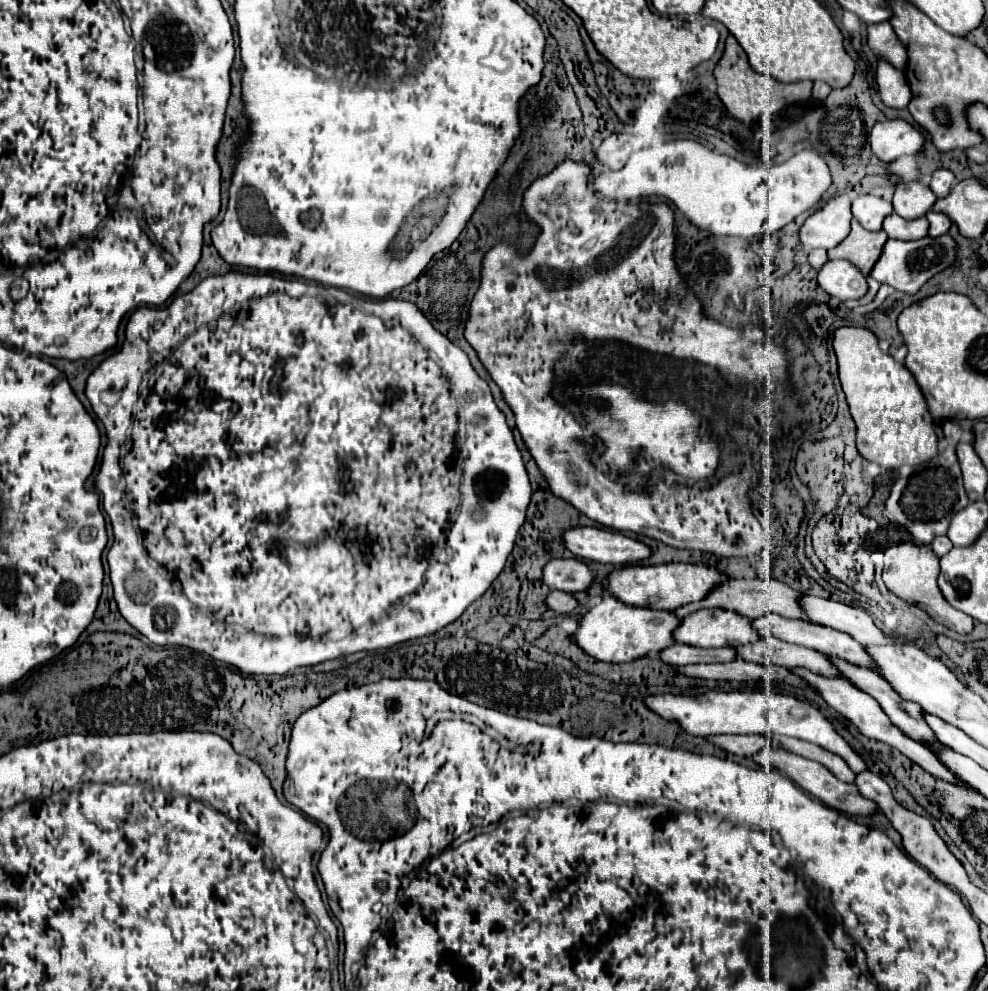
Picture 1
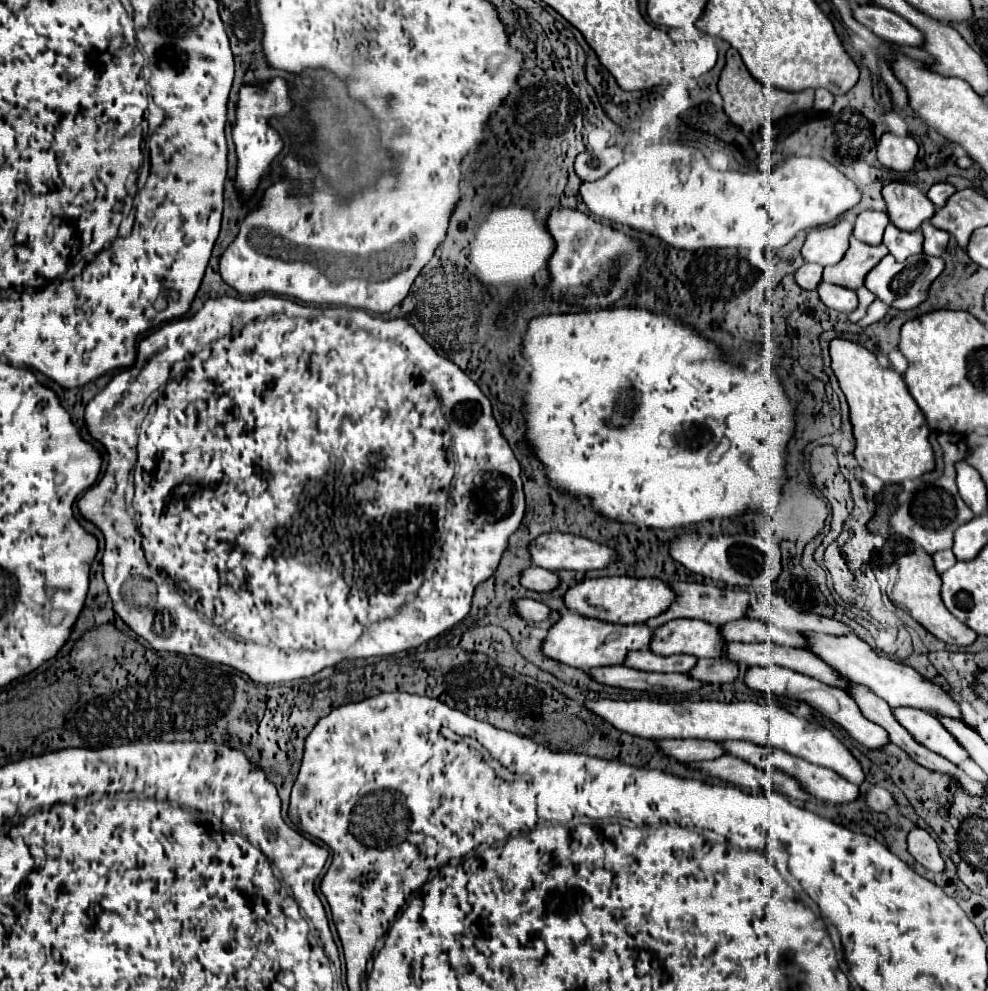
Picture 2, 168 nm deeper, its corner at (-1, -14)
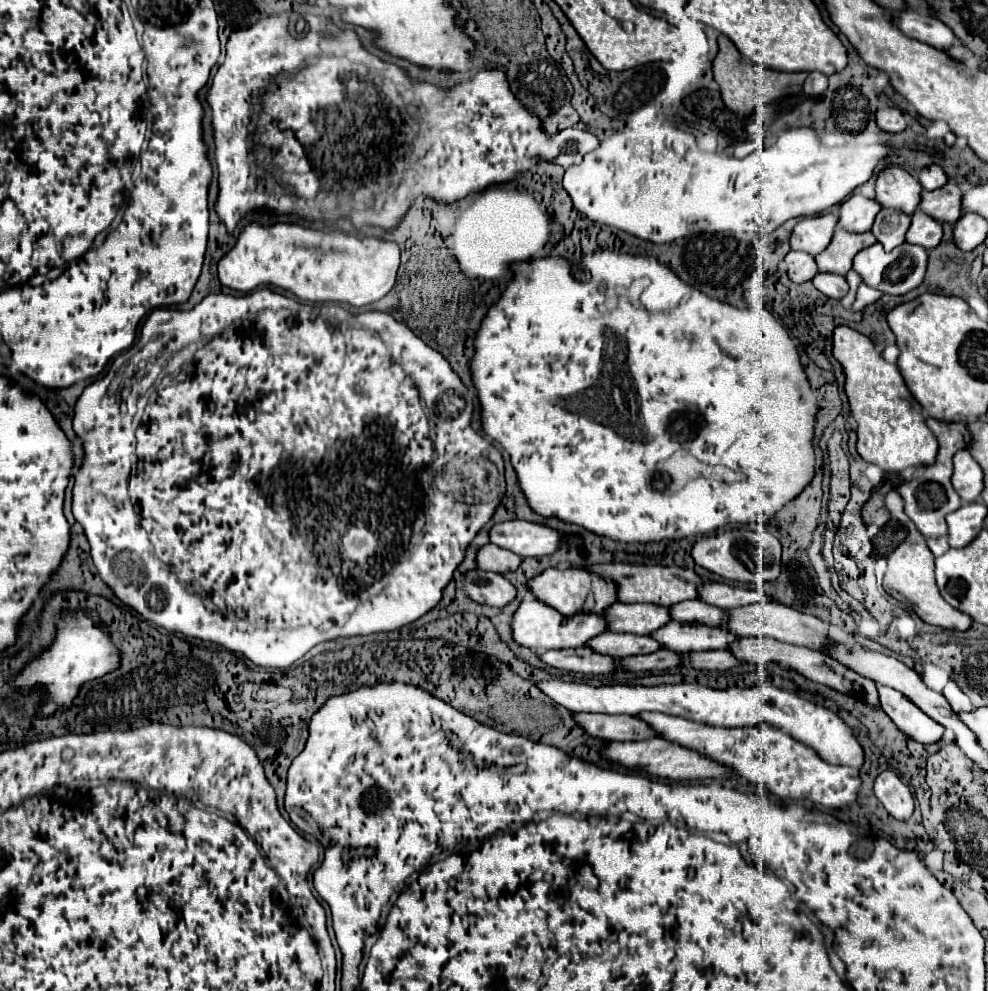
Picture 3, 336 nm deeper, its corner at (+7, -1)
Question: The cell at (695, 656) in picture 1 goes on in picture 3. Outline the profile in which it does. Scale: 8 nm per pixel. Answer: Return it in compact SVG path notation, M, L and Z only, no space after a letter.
M620 632L600 634L598 638L592 638L588 646L598 654L608 654L614 658L652 654L662 648L662 644L650 636L634 636L634 634L620 634Z

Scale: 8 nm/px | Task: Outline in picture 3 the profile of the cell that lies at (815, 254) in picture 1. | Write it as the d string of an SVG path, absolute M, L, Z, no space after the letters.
M790 250L784 258L786 262L786 268L788 268L788 276L792 282L796 284L802 284L802 282L808 282L814 278L814 274L818 272L816 270L816 262L814 262L814 256L806 254L806 252L794 252Z

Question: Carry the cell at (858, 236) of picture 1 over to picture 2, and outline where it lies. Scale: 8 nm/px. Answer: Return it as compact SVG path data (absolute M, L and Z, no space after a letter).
M850 237L850 249L840 263L824 267L822 281L842 285L848 289L858 289L864 283L866 273L886 255L886 245L868 245Z

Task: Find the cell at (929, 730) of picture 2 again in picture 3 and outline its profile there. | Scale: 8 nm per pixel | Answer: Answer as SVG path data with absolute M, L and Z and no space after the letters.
M878 684L882 710L892 718L892 722L910 738L922 744L936 744L944 736L944 726L928 718L914 702L894 688Z

